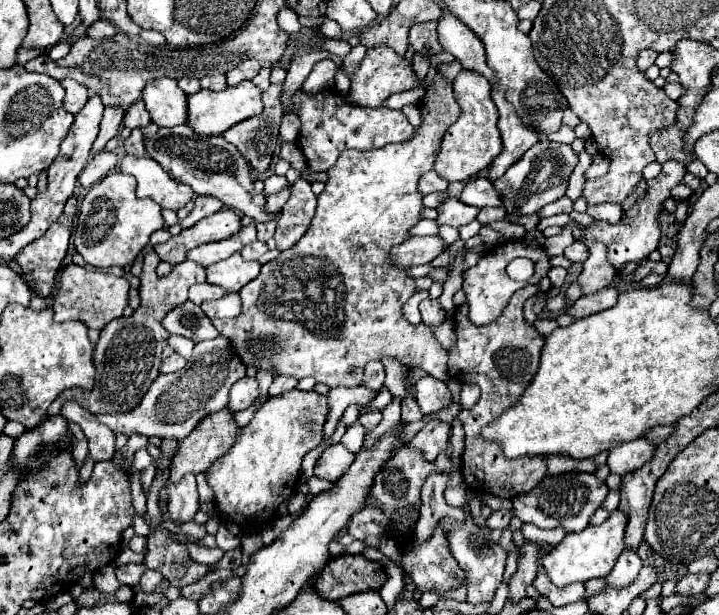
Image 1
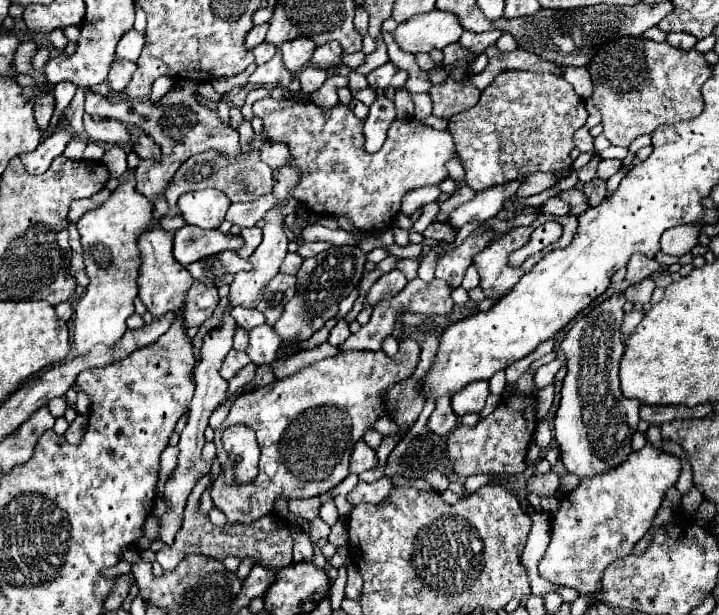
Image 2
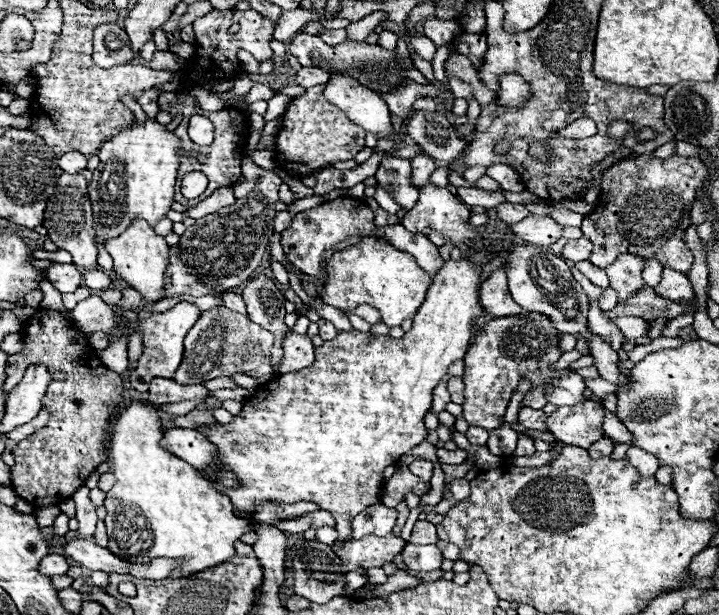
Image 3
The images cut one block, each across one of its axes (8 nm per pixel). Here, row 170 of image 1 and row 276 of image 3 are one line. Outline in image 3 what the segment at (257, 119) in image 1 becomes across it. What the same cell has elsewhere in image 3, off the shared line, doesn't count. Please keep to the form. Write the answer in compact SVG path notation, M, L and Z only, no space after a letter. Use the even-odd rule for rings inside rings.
M258 276L248 282L242 296L248 308L248 318L258 326L270 330L276 336L276 342L282 342L288 326L284 324L286 298L278 290L278 284L266 276Z

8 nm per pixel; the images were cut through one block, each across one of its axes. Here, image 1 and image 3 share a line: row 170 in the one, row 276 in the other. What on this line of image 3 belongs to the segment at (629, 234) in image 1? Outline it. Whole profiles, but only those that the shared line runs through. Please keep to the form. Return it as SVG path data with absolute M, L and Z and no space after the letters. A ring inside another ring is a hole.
M664 268L662 280L654 286L654 292L666 300L690 300L694 298L692 284L686 274L678 274L672 268Z

